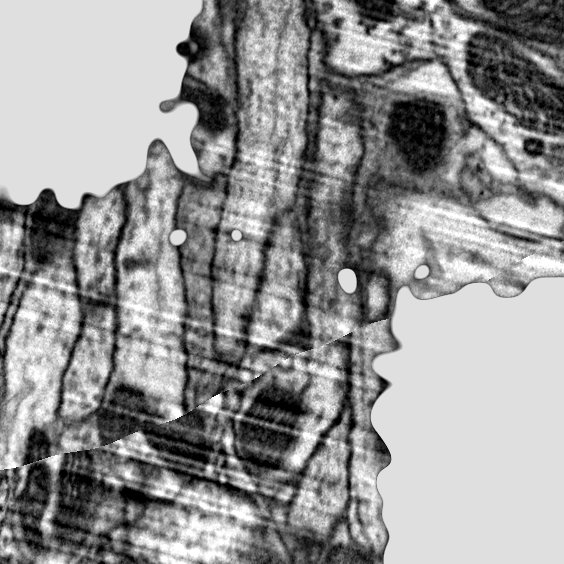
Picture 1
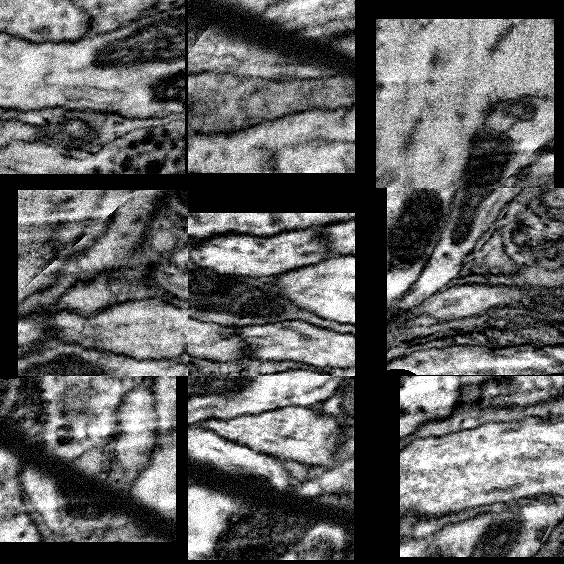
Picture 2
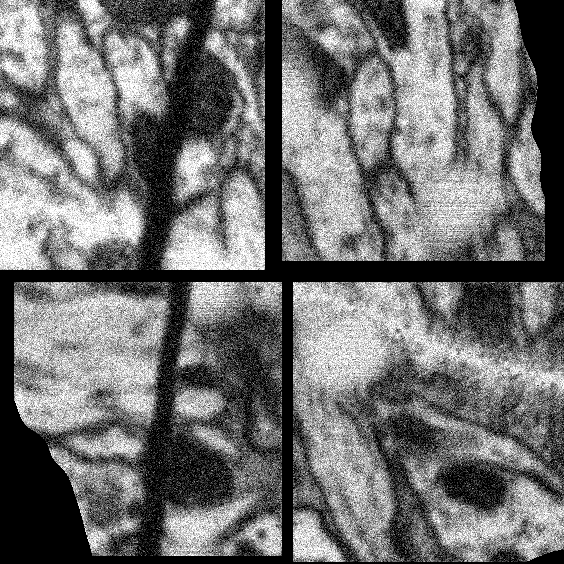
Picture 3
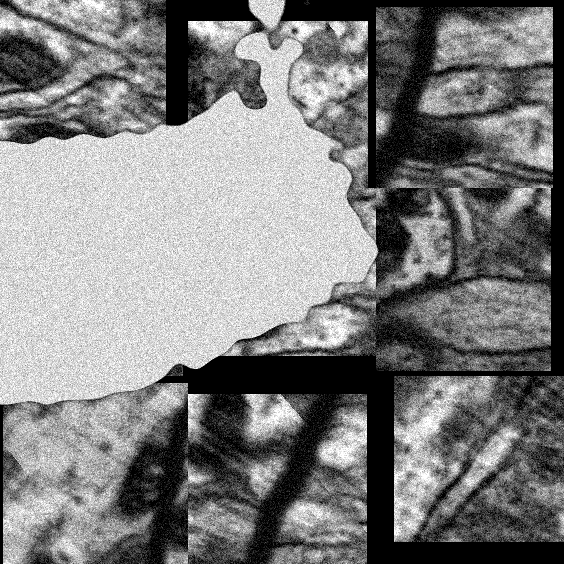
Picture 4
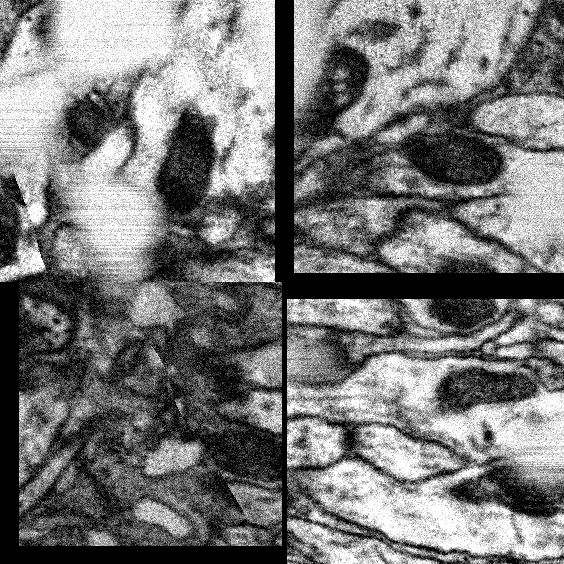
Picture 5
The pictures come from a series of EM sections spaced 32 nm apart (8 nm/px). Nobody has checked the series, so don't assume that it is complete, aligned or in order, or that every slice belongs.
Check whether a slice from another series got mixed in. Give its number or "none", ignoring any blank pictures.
none

